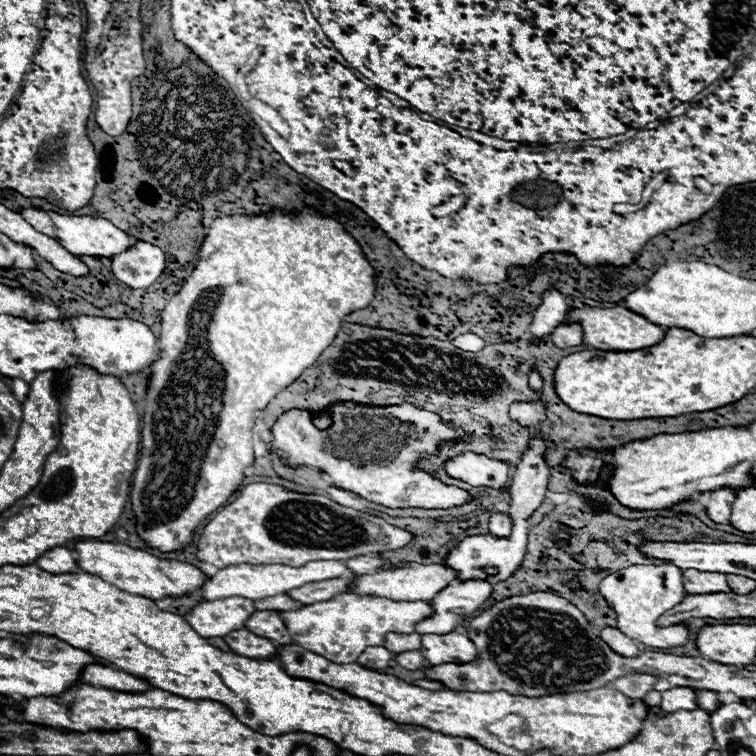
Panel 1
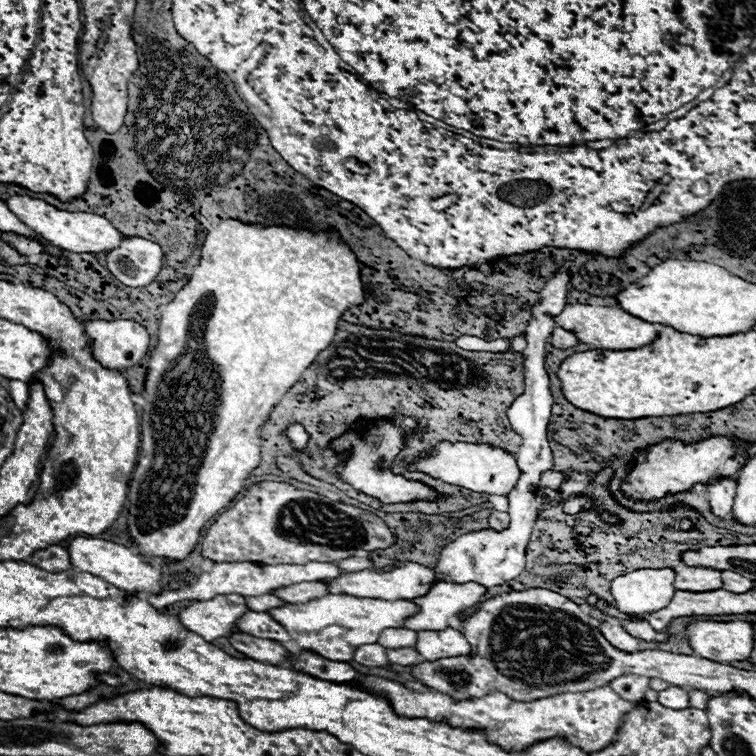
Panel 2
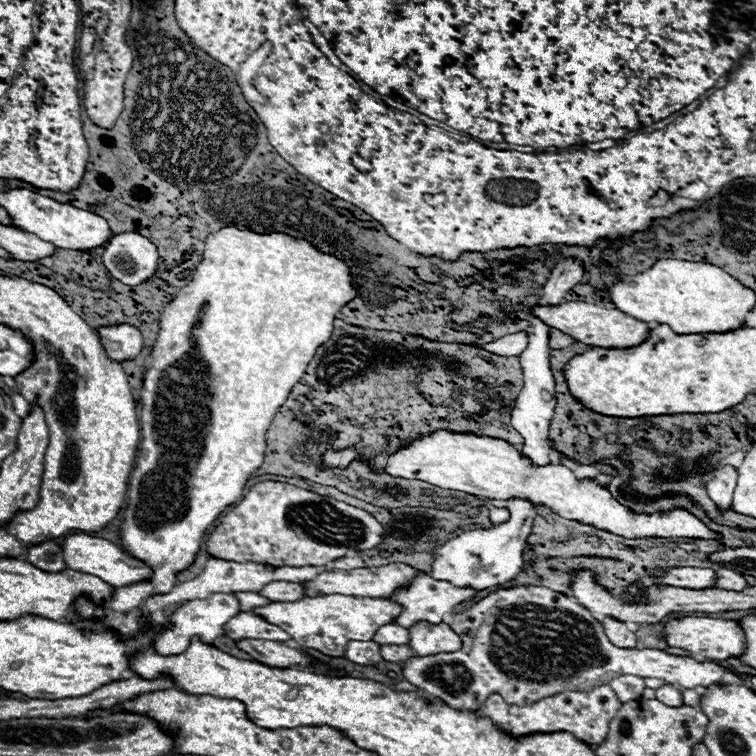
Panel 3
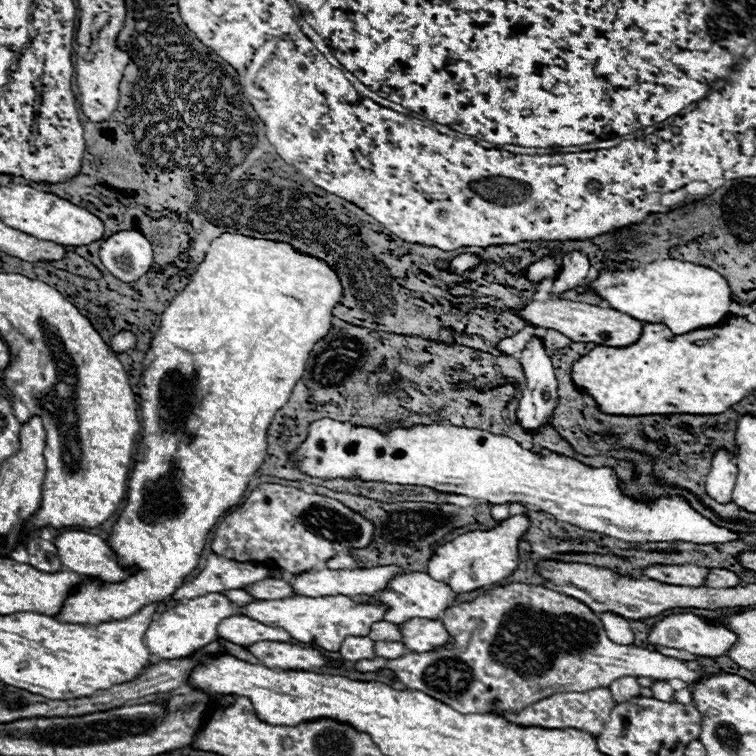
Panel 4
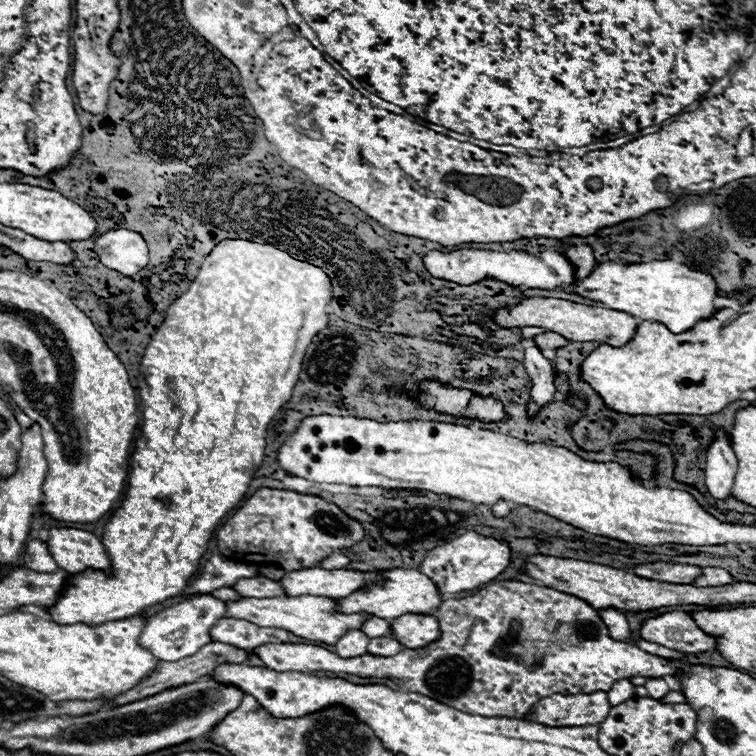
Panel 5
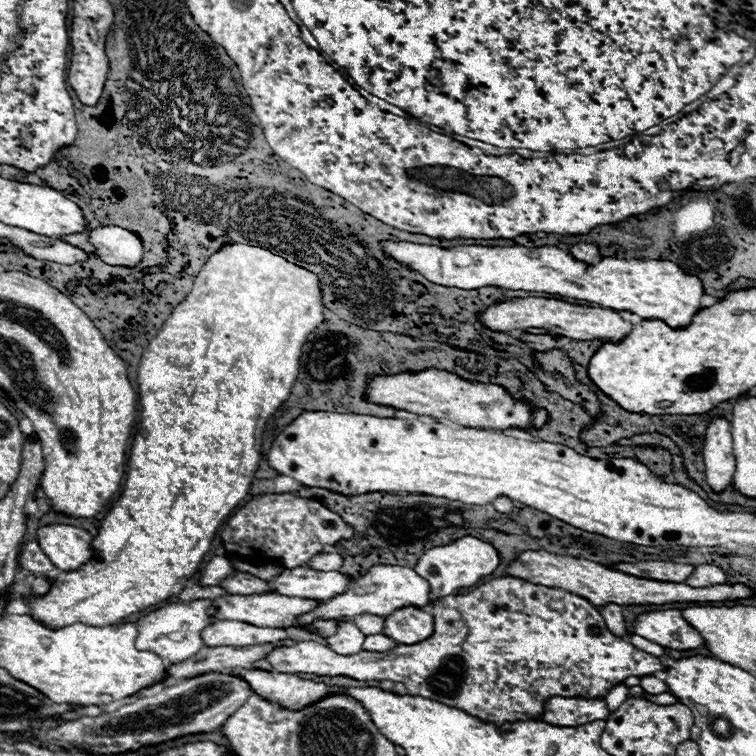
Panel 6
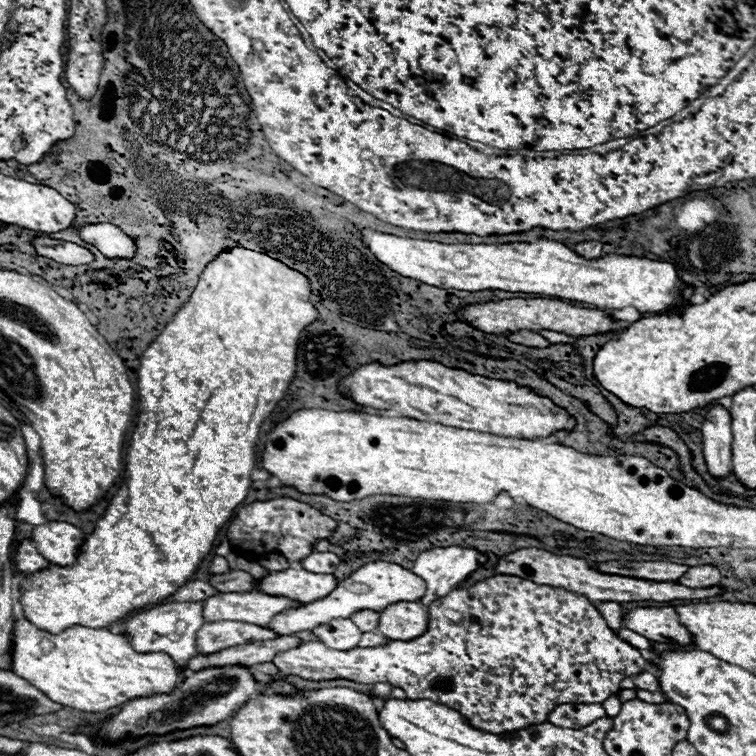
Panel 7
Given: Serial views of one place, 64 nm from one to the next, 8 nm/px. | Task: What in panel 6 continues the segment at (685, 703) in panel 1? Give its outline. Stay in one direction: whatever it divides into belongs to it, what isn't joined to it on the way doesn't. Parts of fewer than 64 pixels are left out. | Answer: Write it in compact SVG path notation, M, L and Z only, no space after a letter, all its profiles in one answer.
M644 676L644 678L640 678L640 686L642 686L644 692L648 692L648 694L662 694L662 692L666 692L666 684L664 684L662 680L654 678L654 676Z

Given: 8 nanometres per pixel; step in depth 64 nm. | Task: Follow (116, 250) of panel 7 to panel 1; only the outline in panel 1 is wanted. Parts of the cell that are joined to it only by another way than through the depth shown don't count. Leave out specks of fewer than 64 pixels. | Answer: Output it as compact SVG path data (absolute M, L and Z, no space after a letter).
M136 240L134 246L112 256L110 260L112 260L110 268L112 274L130 288L152 286L162 274L166 264L164 252L158 246L142 240Z

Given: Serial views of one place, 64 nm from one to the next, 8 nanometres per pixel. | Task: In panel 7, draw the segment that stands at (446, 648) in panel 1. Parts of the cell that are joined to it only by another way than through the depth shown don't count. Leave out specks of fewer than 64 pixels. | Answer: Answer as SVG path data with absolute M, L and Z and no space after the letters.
M396 602L378 612L378 632L390 640L412 640L426 632L428 614L420 602Z

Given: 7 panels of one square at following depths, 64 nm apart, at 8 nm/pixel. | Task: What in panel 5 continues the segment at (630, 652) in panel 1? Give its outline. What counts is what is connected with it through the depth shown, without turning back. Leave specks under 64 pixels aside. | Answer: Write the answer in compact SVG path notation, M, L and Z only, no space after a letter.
M610 608L610 610L600 610L598 614L600 614L600 618L604 618L604 624L608 626L608 632L612 634L612 638L622 640L622 642L626 638L630 638L630 634L632 634L630 626L626 622L626 616L620 610Z

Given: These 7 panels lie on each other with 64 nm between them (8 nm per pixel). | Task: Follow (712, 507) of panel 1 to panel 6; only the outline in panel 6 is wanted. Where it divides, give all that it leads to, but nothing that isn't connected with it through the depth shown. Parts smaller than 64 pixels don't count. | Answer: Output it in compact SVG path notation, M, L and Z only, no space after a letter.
M714 416L706 428L704 464L706 480L714 492L722 492L728 484L732 484L736 458L732 452L730 422L724 416Z

